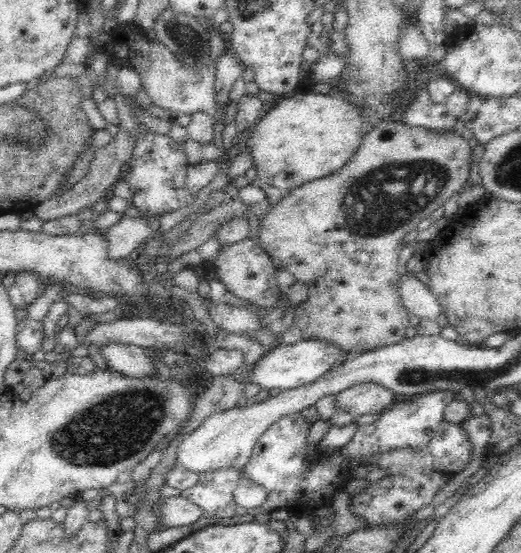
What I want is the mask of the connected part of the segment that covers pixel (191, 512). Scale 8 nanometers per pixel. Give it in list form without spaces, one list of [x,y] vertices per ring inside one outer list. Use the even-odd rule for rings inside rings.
[[[181,496],[162,497],[161,512],[163,513],[162,525],[164,527],[183,527],[193,524],[201,516],[203,509]]]

